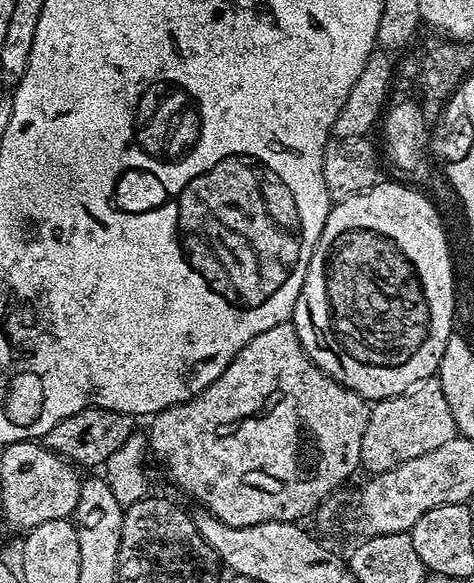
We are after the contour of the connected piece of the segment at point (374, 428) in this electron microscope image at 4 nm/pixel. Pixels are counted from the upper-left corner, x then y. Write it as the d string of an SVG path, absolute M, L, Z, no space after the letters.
M433 378L371 405L366 434L362 434L360 462L365 469L369 468L369 473L385 472L402 462L430 454L430 450L438 450L438 446L455 440L457 435L454 414L450 414L450 402L446 402L446 394L442 394L439 379Z

